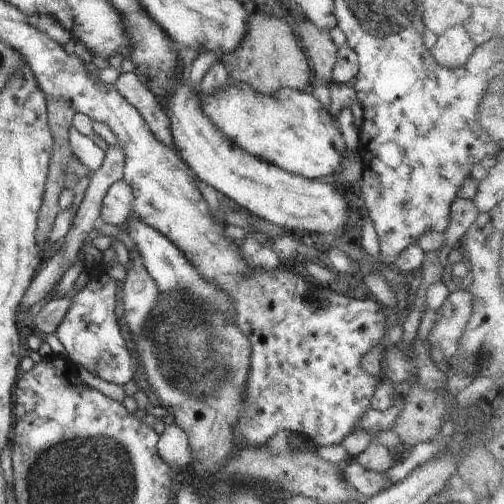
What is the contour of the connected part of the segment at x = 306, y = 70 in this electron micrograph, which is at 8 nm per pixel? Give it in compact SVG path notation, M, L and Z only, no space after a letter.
M255 10L247 18L246 32L238 48L224 53L220 60L234 83L246 83L261 95L274 94L282 87L301 91L310 79L310 66L304 48L294 35L286 17Z

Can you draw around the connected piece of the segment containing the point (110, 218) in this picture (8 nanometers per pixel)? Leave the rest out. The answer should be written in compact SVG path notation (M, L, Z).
M122 178L107 190L102 199L100 222L122 225L131 214L134 195Z

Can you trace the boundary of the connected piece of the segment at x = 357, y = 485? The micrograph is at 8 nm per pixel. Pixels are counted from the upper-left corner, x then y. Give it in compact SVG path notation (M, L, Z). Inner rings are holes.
M353 460L342 466L343 477L356 493L363 494L365 498L373 497L389 489L393 483L388 479L387 472L374 472L364 465L359 465Z

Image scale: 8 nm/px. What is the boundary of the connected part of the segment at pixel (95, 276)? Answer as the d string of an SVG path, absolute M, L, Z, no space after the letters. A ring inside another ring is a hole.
M98 265L91 268L88 283L72 298L71 306L54 335L60 340L72 362L80 364L100 380L124 386L134 379L138 362L134 353L126 347L126 340L122 337L122 330L116 320L117 286L117 282Z

